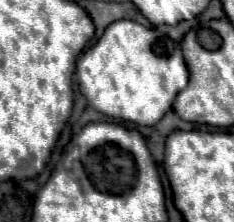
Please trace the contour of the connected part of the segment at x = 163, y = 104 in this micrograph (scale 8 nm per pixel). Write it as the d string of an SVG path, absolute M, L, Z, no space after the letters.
M117 20L103 36L77 58L77 82L87 102L101 114L125 124L153 126L171 110L171 104L187 86L189 74L177 42L167 34L145 28L133 20Z

